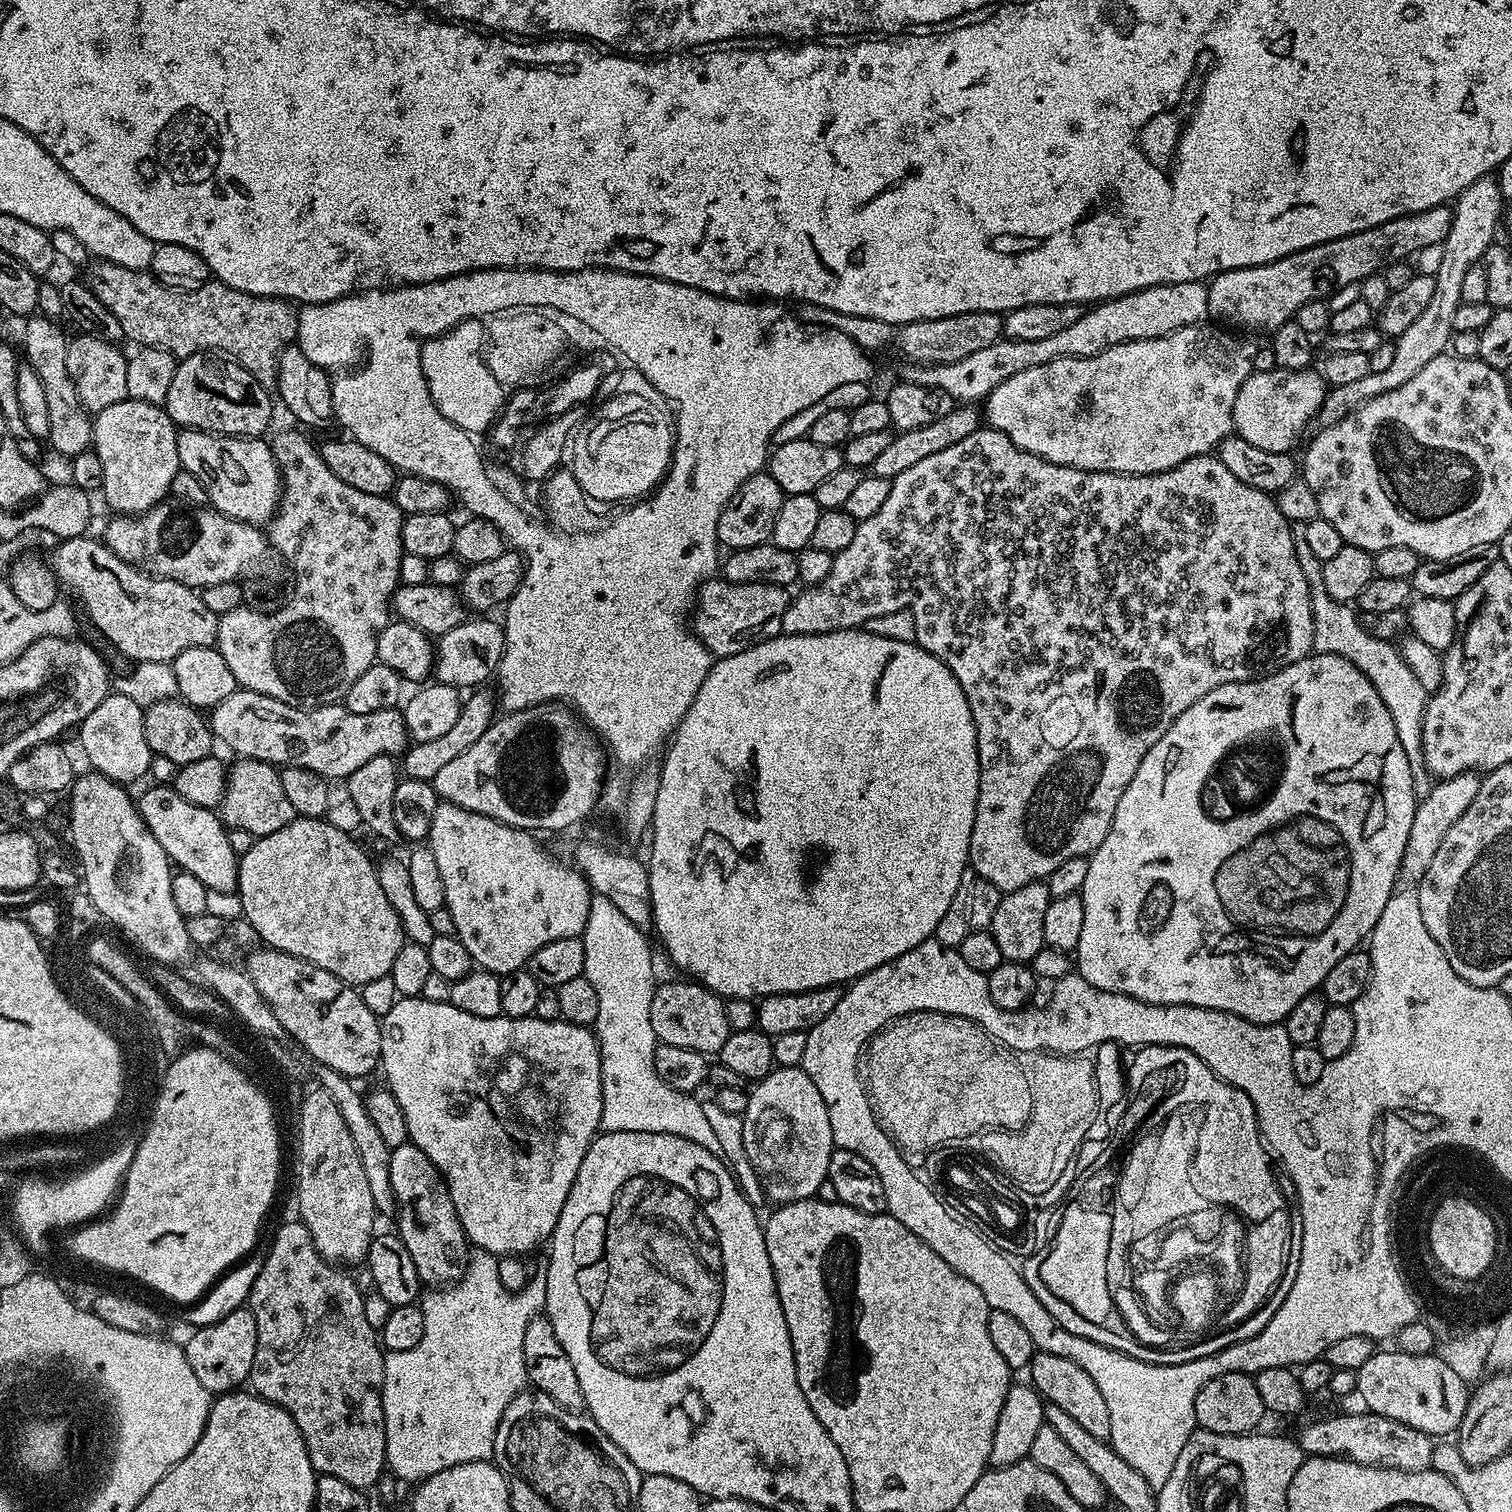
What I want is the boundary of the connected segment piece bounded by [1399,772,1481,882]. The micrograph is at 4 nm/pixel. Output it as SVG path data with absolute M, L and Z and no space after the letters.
M1463 772L1460 775L1445 777L1437 781L1427 795L1421 797L1416 805L1414 821L1410 826L1410 836L1407 838L1406 850L1400 863L1399 875L1408 882L1418 882L1429 869L1434 860L1438 846L1447 830L1466 812L1468 806L1480 789L1481 777L1475 772Z

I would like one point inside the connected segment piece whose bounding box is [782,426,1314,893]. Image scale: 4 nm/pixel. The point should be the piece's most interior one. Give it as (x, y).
(1081, 612)

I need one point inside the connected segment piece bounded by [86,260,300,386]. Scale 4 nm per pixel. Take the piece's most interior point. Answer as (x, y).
(253, 331)

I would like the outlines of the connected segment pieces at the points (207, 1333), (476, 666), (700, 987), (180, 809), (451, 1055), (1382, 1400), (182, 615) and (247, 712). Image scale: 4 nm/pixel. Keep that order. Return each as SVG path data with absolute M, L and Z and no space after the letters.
M240 1307L212 1325L197 1327L192 1334L188 1341L183 1341L182 1347L198 1382L213 1394L237 1391L243 1385L240 1383L248 1380L258 1350L258 1322L254 1322L252 1309Z
M466 618L438 637L434 644L434 676L439 683L472 690L483 685L483 680L493 679L504 653L504 626L499 619L488 619L492 618Z
M679 979L673 984L661 983L654 994L654 1002L650 1002L650 1026L654 1026L657 1041L705 1054L720 1053L730 1031L724 1000L703 984Z
M166 784L151 786L138 800L140 816L172 862L183 871L201 879L211 893L233 893L237 884L239 856L232 850L226 826L213 810L194 806Z
M405 996L397 1000L390 1014L382 1017L379 1063L382 1068L384 1064L384 1076L388 1079L387 1091L398 1098L398 1106L402 1106L402 1114L406 1114L406 1130L411 1144L418 1146L418 1150L422 1150L422 1154L426 1154L426 1158L430 1158L430 1162L434 1162L434 1166L438 1166L444 1175L450 1198L454 1198L454 1210L458 1210L458 1218L469 1241L479 1251L489 1252L497 1258L523 1257L524 1252L534 1251L543 1240L545 1243L551 1237L558 1222L558 1214L562 1214L566 1194L570 1194L570 1186L574 1186L578 1166L582 1166L586 1150L601 1131L602 1070L599 1043L591 1027L571 1024L569 1020L540 1020L534 1014L522 1018L510 1018L503 1014L494 1018L478 1018L474 1014L466 1014L466 1010L458 1010L458 1006L443 999L424 999L420 996Z
M1392 1348L1382 1352L1378 1350L1359 1367L1356 1378L1356 1396L1362 1400L1365 1405L1362 1406L1369 1413L1381 1419L1393 1419L1395 1422L1405 1423L1414 1430L1425 1432L1431 1438L1451 1437L1462 1422L1463 1415L1466 1414L1470 1395L1469 1385L1454 1374L1454 1371L1450 1370L1437 1354L1419 1356L1418 1354L1406 1354Z
M85 534L82 536L75 536L69 540L60 540L57 543L57 548L52 552L50 557L50 567L57 581L66 589L76 592L76 596L80 599L80 604L84 607L86 615L92 619L92 624L121 652L124 656L129 656L132 662L162 662L167 664L172 661L178 654L182 654L182 650L190 650L194 646L213 647L216 643L216 635L218 634L218 626L220 625L220 617L214 614L214 610L206 610L206 602L202 602L200 592L195 588L187 588L184 584L179 584L173 580L163 580L161 576L150 576L147 572L143 572L140 568L135 568L130 562L126 562L122 558L118 558L118 554L114 554L114 550L110 550L108 545L104 543L103 539L96 538L91 540L91 535Z
M237 690L234 694L230 694L230 698L222 698L222 702L218 702L216 708L210 712L210 727L212 735L215 739L225 744L232 752L237 752L236 756L245 760L260 760L273 766L288 767L304 767L306 770L316 771L318 775L331 778L336 782L343 781L350 774L354 774L354 770L358 770L358 766L370 762L370 758L378 758L379 756L399 757L401 753L409 747L410 737L408 735L408 727L404 721L403 711L399 707L387 708L386 710L374 710L374 714L354 714L350 709L344 707L343 703L327 704L321 708L295 708L286 702L278 702L278 698L270 698L266 694L258 694L247 690Z

